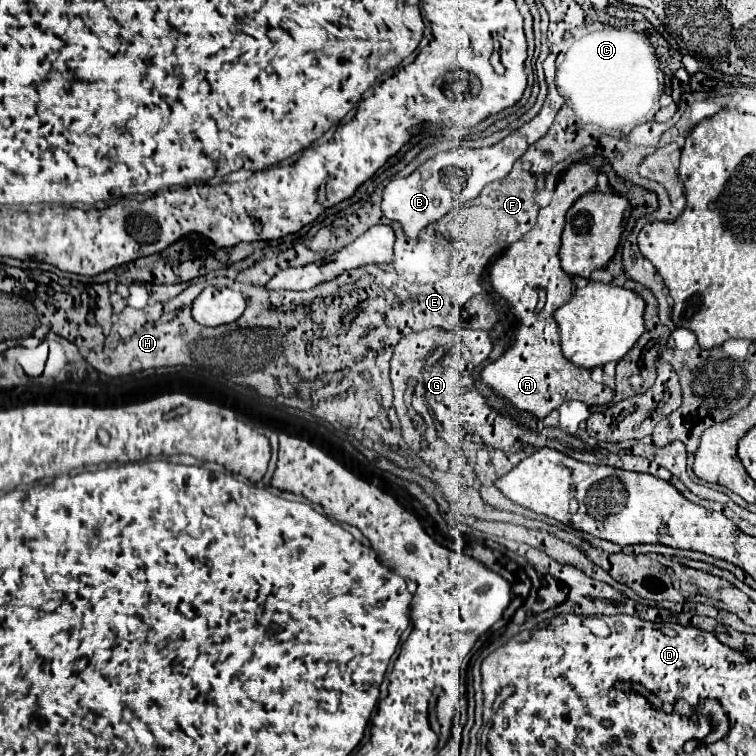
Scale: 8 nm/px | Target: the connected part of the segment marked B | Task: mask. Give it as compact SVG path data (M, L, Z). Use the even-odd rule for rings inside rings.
M547 55L543 61L547 85L549 85L549 95L547 101L541 109L541 113L523 129L517 129L503 141L491 145L491 147L481 147L481 149L453 149L447 153L437 153L433 159L425 161L415 173L411 173L405 179L393 179L385 191L383 191L383 201L381 209L383 215L391 221L397 221L403 227L403 233L417 241L421 229L425 229L429 223L439 221L445 217L451 209L459 209L463 203L475 199L481 189L497 179L503 179L511 173L513 163L533 145L537 143L543 135L547 135L557 111L563 105L563 97L557 93L555 87L555 55Z

